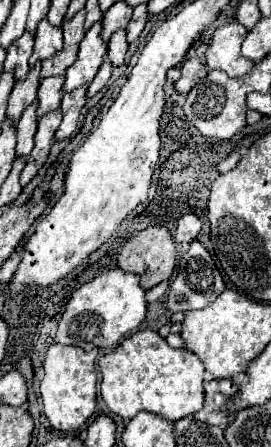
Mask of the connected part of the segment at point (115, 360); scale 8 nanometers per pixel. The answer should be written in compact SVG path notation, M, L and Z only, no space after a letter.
M142 329L124 339L112 353L106 353L98 361L98 367L102 373L102 399L122 419L132 419L138 411L150 411L176 423L204 407L204 363L186 349L170 347L152 329Z

